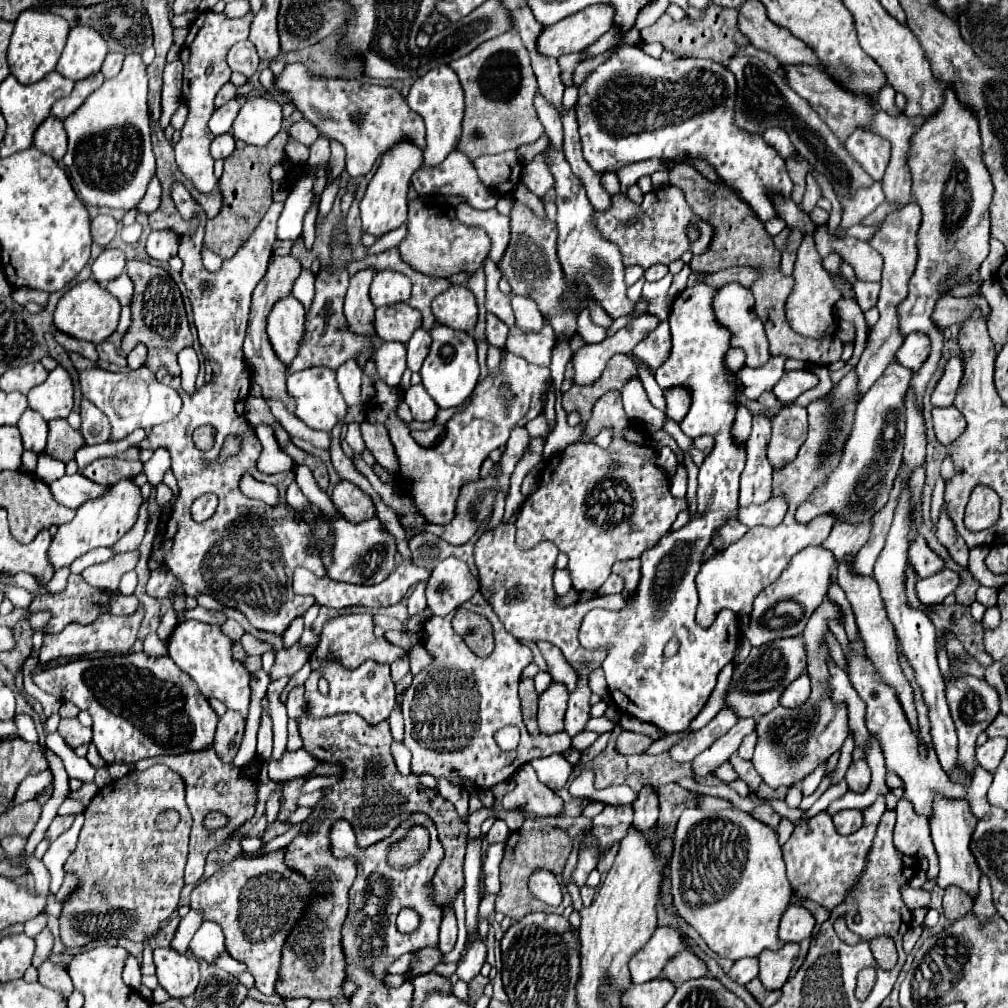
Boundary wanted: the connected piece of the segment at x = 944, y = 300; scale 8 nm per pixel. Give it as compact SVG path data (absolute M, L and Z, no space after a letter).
M942 296L938 298L934 312L932 312L932 322L936 328L946 328L950 324L960 324L964 320L964 314L968 314L968 306L980 306L984 310L984 316L988 318L990 306L984 298L954 298L954 296Z

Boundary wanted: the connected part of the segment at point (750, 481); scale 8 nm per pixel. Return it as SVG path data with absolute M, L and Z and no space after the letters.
M752 418L752 434L746 442L746 466L740 476L740 506L764 504L772 496L772 466L766 458L771 431L768 418Z

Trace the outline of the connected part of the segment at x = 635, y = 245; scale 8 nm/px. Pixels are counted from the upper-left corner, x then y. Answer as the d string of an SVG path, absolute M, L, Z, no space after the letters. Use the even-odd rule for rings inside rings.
M668 186L662 190L654 190L644 196L644 202L640 206L632 204L624 194L612 196L612 210L608 214L596 212L596 226L608 238L610 242L616 242L624 254L624 264L632 266L638 264L644 270L654 264L670 264L678 260L688 248L692 248L694 254L704 254L710 248L714 230L708 222L702 222L686 204L684 192L680 188ZM636 218L636 222L632 222ZM688 224L696 224L700 230L700 240L696 244L688 242L686 228Z

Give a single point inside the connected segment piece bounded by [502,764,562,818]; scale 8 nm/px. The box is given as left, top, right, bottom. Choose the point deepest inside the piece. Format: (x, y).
(530, 795)

